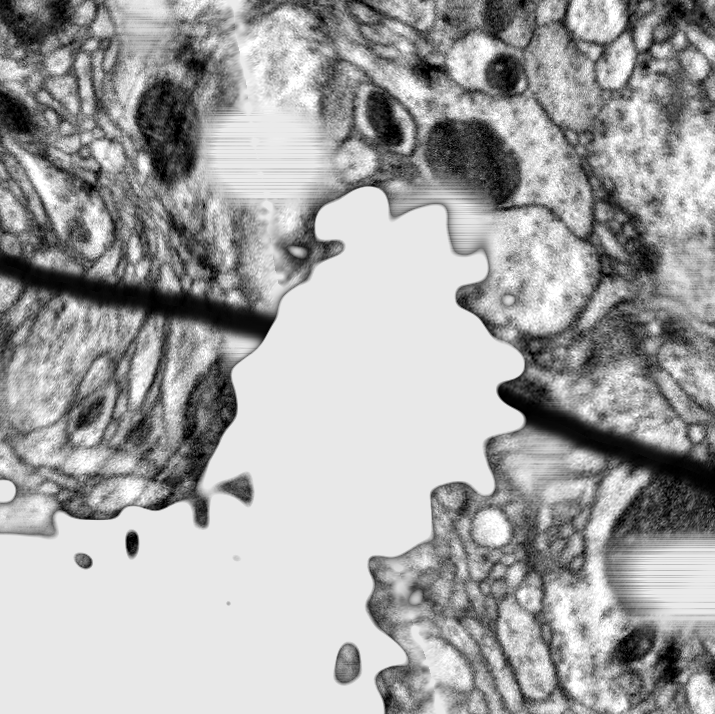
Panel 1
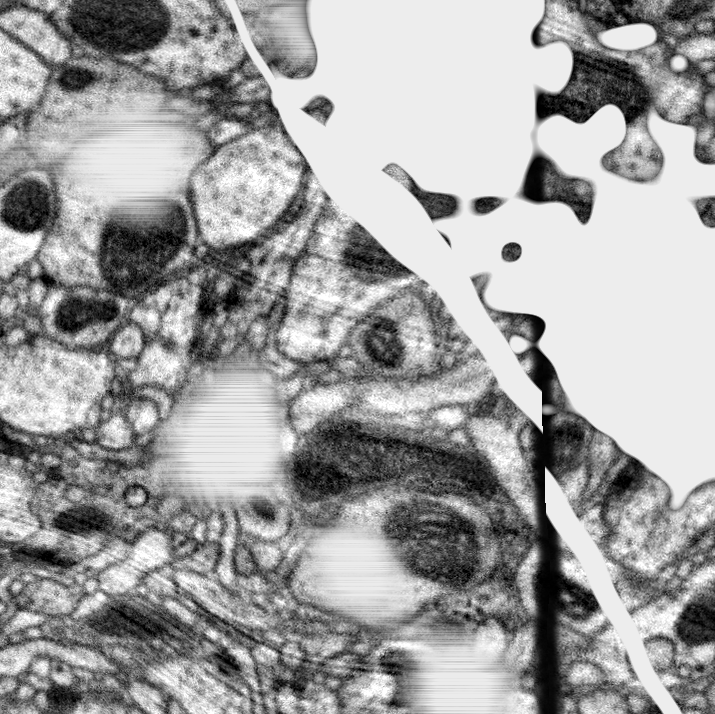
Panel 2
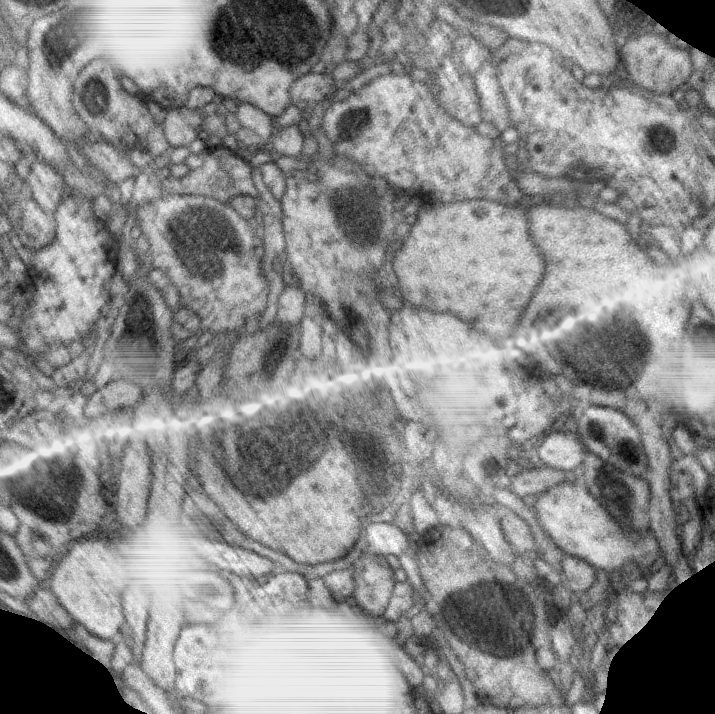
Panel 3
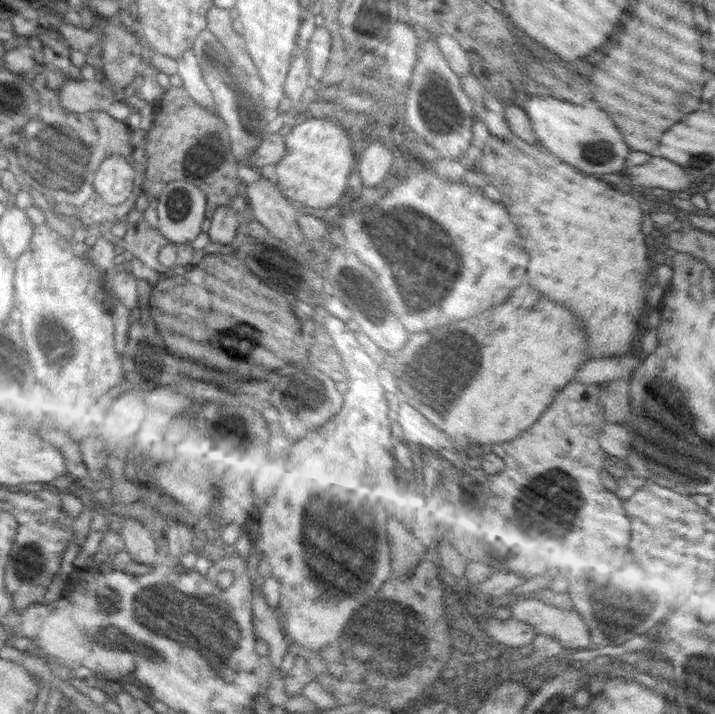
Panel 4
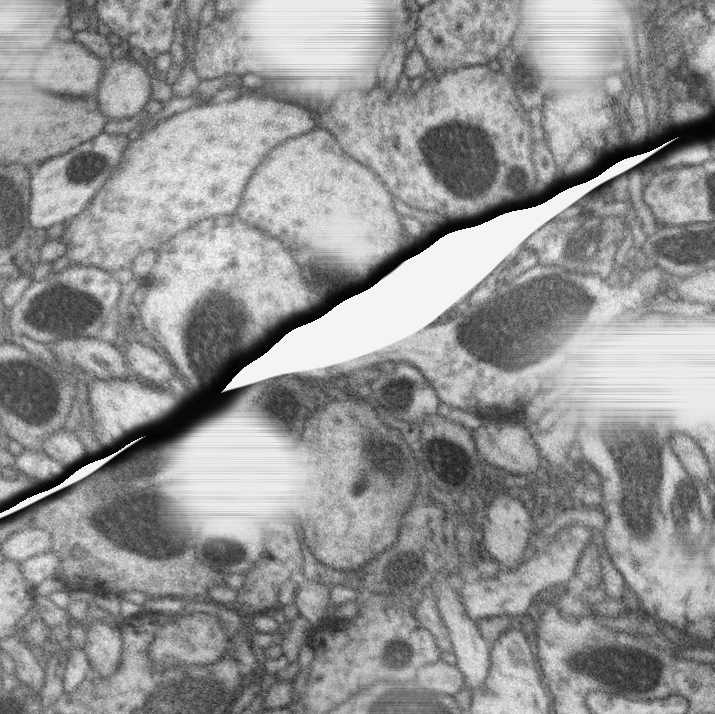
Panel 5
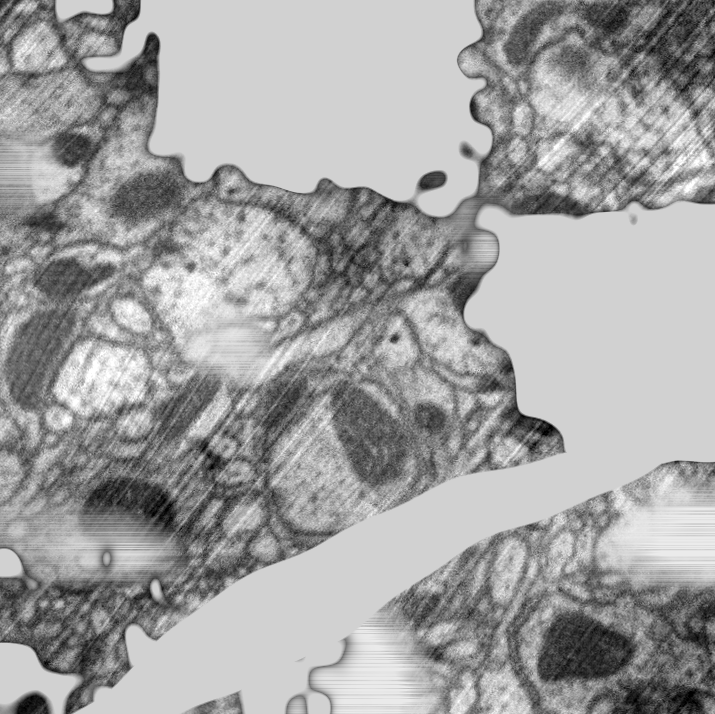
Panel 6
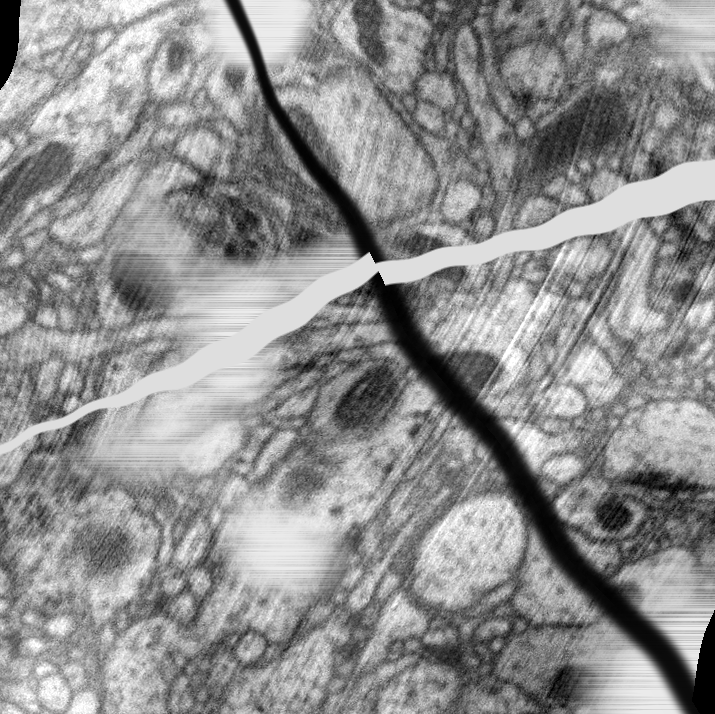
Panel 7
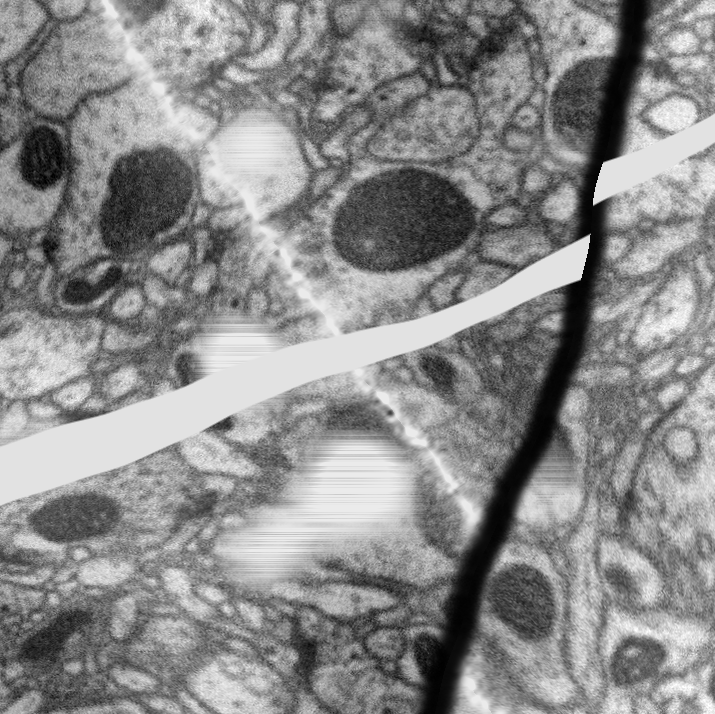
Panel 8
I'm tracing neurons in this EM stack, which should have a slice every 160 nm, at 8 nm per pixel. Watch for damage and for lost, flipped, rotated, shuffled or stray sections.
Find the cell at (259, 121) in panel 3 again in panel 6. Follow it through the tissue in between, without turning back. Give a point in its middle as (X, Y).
(551, 153)

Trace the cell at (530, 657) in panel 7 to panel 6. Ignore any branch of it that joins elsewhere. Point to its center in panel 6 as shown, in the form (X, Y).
(32, 108)

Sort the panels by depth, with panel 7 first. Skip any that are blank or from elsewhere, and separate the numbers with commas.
7, 2, 8, 1, 3, 6, 5, 4

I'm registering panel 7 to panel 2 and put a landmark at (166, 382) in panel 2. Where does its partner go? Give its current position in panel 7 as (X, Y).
(529, 413)

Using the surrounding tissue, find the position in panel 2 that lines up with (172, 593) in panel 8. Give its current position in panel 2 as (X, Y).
(176, 610)

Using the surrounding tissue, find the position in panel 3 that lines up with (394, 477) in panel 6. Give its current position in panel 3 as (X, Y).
(239, 465)

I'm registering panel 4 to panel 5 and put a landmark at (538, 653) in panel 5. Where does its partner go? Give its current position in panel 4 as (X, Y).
(50, 483)

